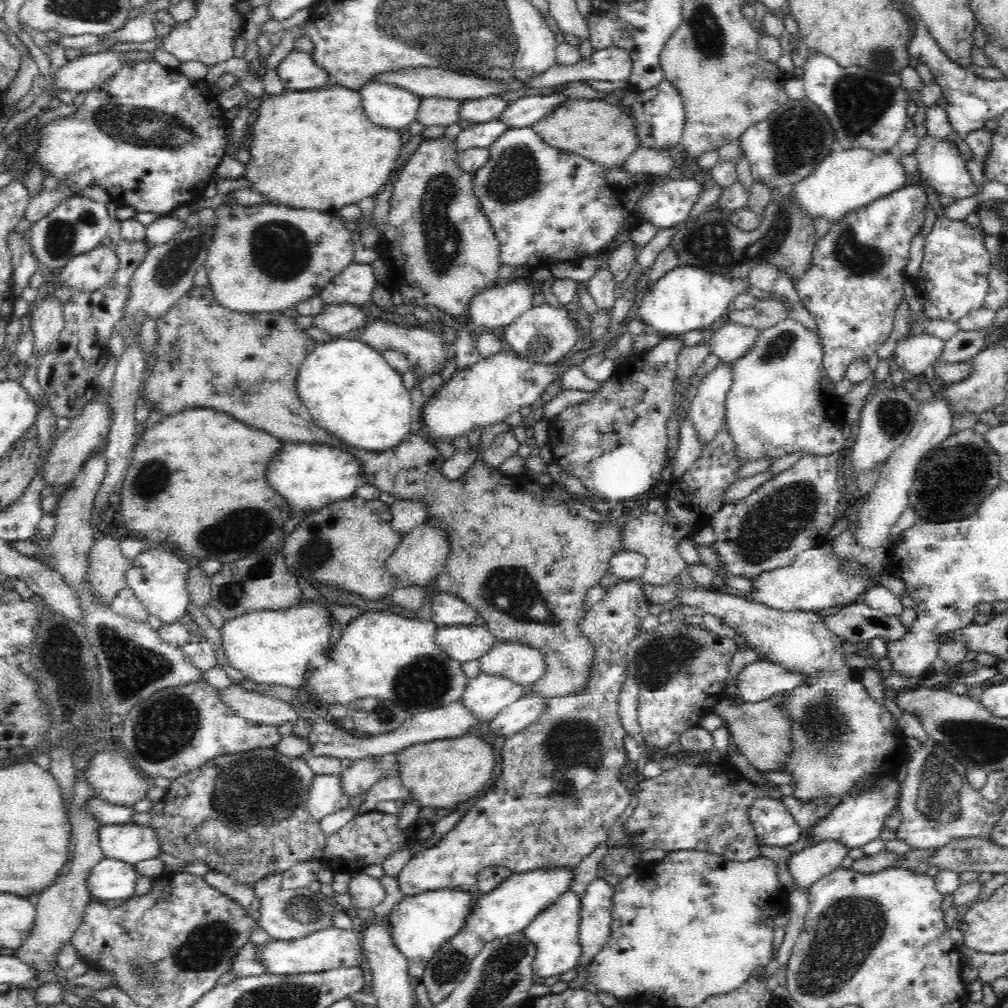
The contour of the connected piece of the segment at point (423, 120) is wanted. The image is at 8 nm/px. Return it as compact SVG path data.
M424 97L421 98L415 120L426 127L448 127L459 122L460 110L462 101L454 97Z

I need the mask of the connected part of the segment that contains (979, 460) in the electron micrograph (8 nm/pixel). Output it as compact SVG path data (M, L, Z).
M968 429L950 435L946 441L924 455L917 465L908 504L916 506L918 518L929 523L955 521L974 515L1000 482L999 458L984 441L982 433Z

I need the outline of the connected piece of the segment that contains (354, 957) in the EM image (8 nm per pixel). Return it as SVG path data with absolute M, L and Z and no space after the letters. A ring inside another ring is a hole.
M334 925L314 931L304 938L296 940L270 939L265 944L257 946L257 959L266 969L267 974L276 976L322 973L338 968L363 967L365 965L361 944L358 943L358 934Z

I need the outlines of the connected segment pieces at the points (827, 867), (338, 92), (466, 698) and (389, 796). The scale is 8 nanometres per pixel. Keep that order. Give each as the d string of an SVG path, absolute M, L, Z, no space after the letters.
M828 840L794 853L788 860L788 870L794 879L795 888L800 887L808 892L810 886L821 877L841 868L848 851L844 842Z
M322 85L304 92L286 89L280 95L262 98L249 144L252 160L244 167L243 178L250 182L254 192L260 192L267 198L264 204L335 213L346 206L357 205L364 198L375 196L389 178L402 145L398 129L384 128L367 119L358 91L340 85Z
M481 673L467 682L460 701L478 720L489 722L522 695L522 684L516 684L506 676Z
M392 775L390 778L384 778L380 782L373 784L367 792L366 799L356 807L355 816L366 812L374 811L378 802L386 802L387 800L403 800L404 804L413 802L408 790L404 788L399 775Z

